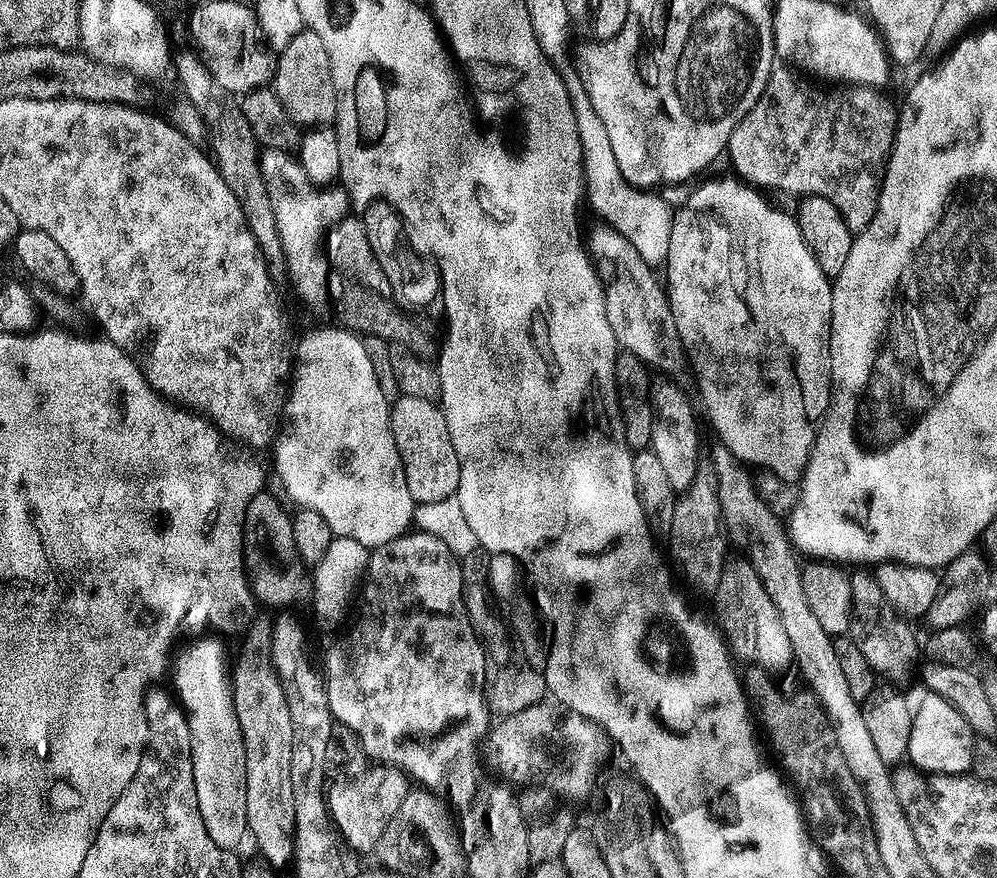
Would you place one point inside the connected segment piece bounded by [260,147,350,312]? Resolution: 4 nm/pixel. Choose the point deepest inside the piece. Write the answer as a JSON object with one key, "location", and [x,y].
{"location":[303,212]}

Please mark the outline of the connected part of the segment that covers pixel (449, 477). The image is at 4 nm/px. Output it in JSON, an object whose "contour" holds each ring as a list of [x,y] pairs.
{"contour":[[[400,395],[390,404],[390,426],[402,458],[402,470],[406,470],[410,498],[417,504],[425,504],[442,502],[442,498],[455,496],[460,477],[460,459],[458,454],[454,454],[454,442],[450,442],[450,430],[446,430],[444,410],[439,403]]]}

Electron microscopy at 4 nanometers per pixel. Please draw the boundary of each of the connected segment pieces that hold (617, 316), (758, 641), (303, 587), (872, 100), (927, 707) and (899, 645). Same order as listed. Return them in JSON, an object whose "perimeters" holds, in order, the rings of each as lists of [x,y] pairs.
{"perimeters":[[[[607,226],[599,227],[589,236],[587,233],[586,247],[591,259],[599,262],[598,271],[603,280],[606,298],[606,322],[610,322],[610,330],[614,330],[617,345],[623,351],[637,356],[649,369],[656,371],[657,368],[660,374],[672,374],[668,372],[676,372],[680,367],[685,367],[684,347],[678,338],[678,326],[674,326],[674,314],[668,305],[668,293],[662,287],[661,281],[660,284],[656,281],[656,276],[652,273],[655,272],[653,265],[647,264],[638,254],[638,250],[634,250],[634,246],[630,246],[630,242],[622,238],[622,234]]],[[[747,558],[740,560],[729,559],[725,563],[724,570],[721,574],[721,580],[714,593],[716,600],[716,616],[720,619],[718,628],[729,641],[736,640],[736,648],[740,652],[745,652],[748,656],[753,656],[755,663],[765,670],[772,668],[784,668],[787,664],[793,663],[792,646],[790,637],[786,634],[786,626],[782,624],[782,618],[770,594],[764,589],[763,582],[760,581],[759,574],[755,566]]],[[[265,490],[250,498],[250,506],[246,506],[244,519],[244,571],[248,573],[248,584],[252,595],[261,605],[276,610],[296,610],[299,604],[307,605],[312,599],[312,578],[309,569],[302,562],[298,550],[294,546],[294,526],[292,516],[278,501]]],[[[773,67],[766,90],[762,90],[746,118],[734,126],[728,139],[727,159],[732,159],[735,175],[741,181],[760,190],[790,190],[800,198],[821,196],[834,202],[838,214],[842,214],[853,234],[866,230],[874,218],[880,197],[882,180],[878,174],[883,173],[896,140],[897,105],[892,105],[876,86],[850,84],[815,88],[812,84],[800,84],[799,78],[791,67]]],[[[924,694],[915,705],[907,759],[925,774],[959,776],[972,767],[974,730],[946,698]]],[[[856,570],[851,573],[850,596],[852,598],[852,621],[848,627],[854,646],[862,650],[866,662],[875,670],[881,681],[892,686],[901,686],[912,676],[916,668],[916,659],[922,656],[922,648],[916,644],[916,636],[907,619],[899,616],[886,602],[882,586],[878,586],[875,575],[868,570]]]]}

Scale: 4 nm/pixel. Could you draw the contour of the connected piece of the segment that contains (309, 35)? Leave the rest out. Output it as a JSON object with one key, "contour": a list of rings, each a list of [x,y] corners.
{"contour":[[[307,30],[299,32],[297,36],[290,38],[290,42],[286,42],[284,48],[279,49],[275,61],[274,91],[278,102],[282,102],[282,110],[286,110],[288,117],[297,126],[303,126],[308,130],[317,126],[331,125],[336,119],[336,91],[334,78],[330,78],[330,57],[326,55],[326,46],[322,43],[322,38]]]}

